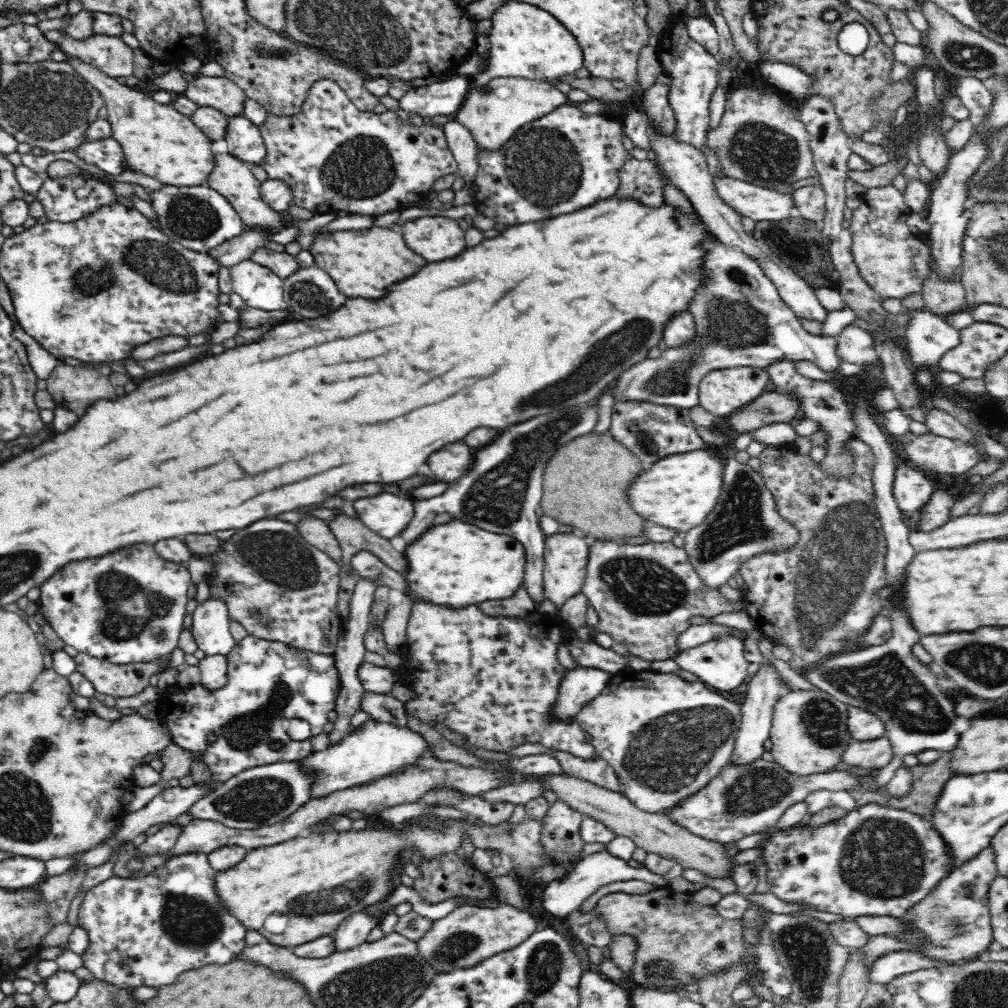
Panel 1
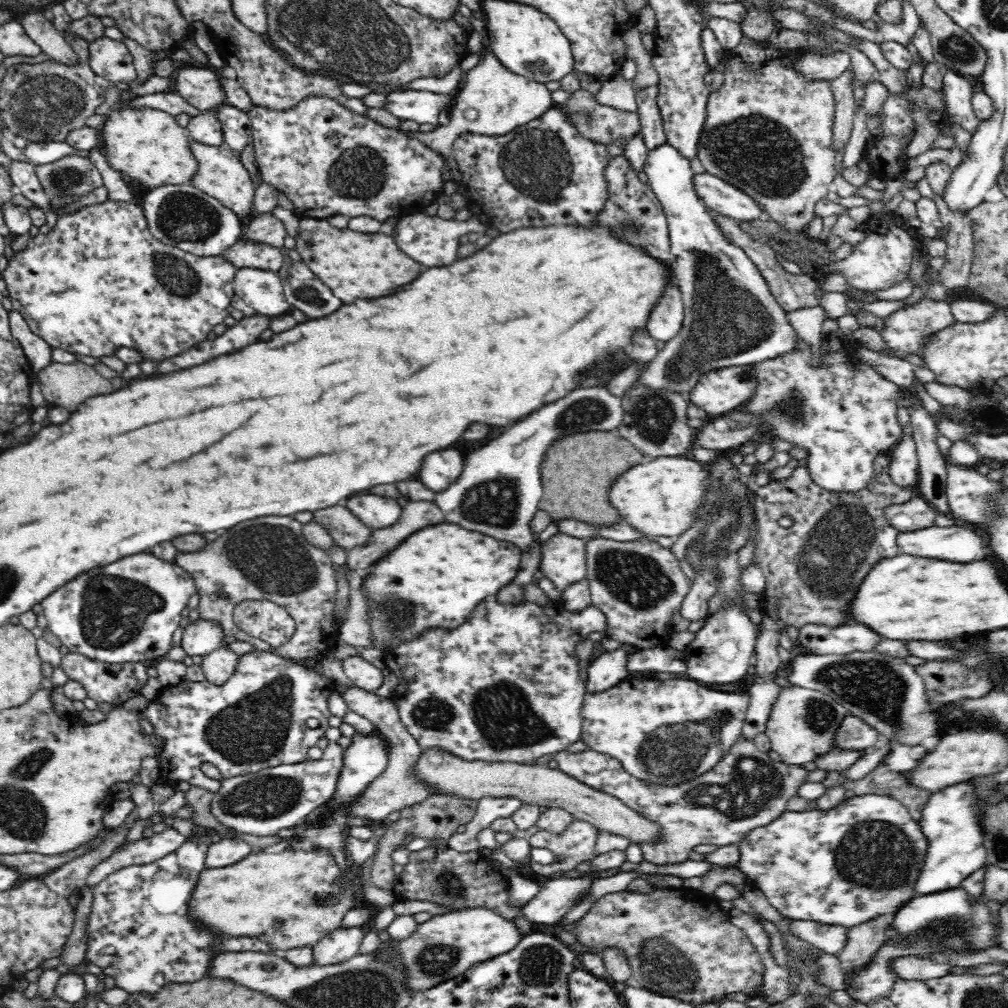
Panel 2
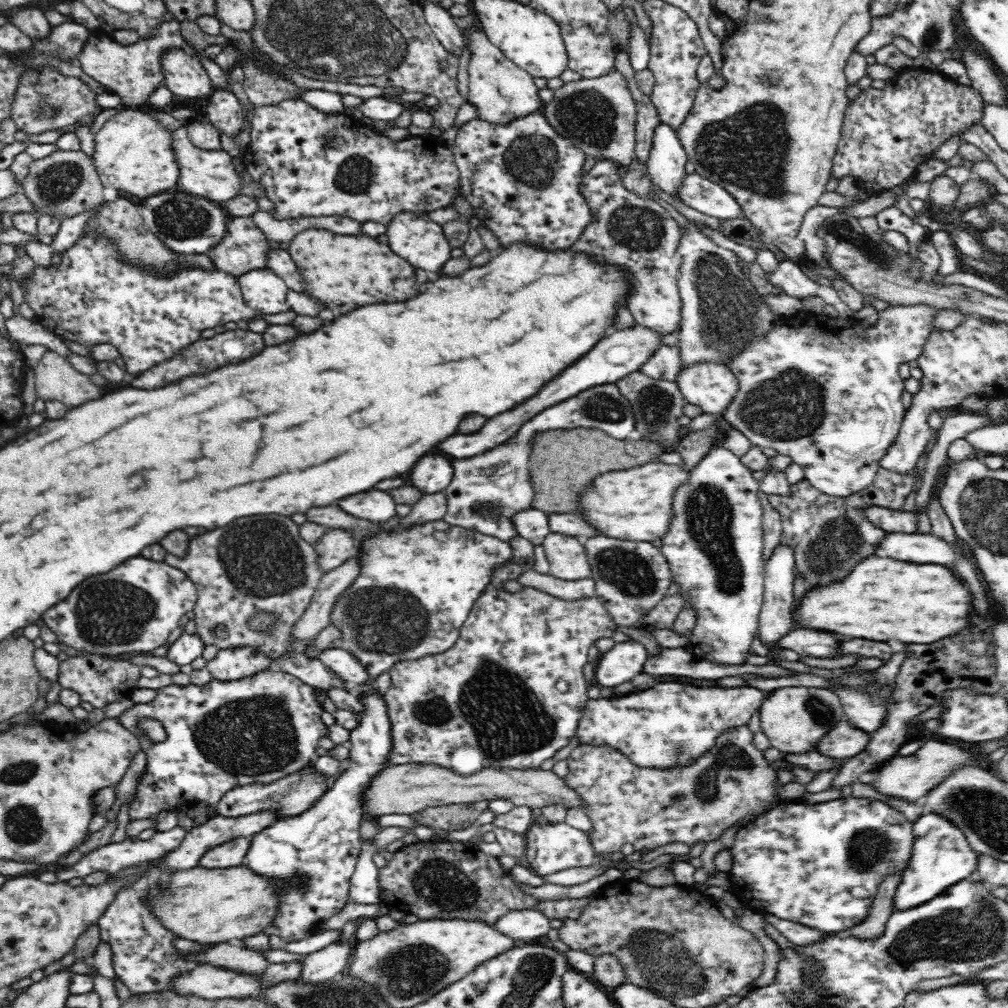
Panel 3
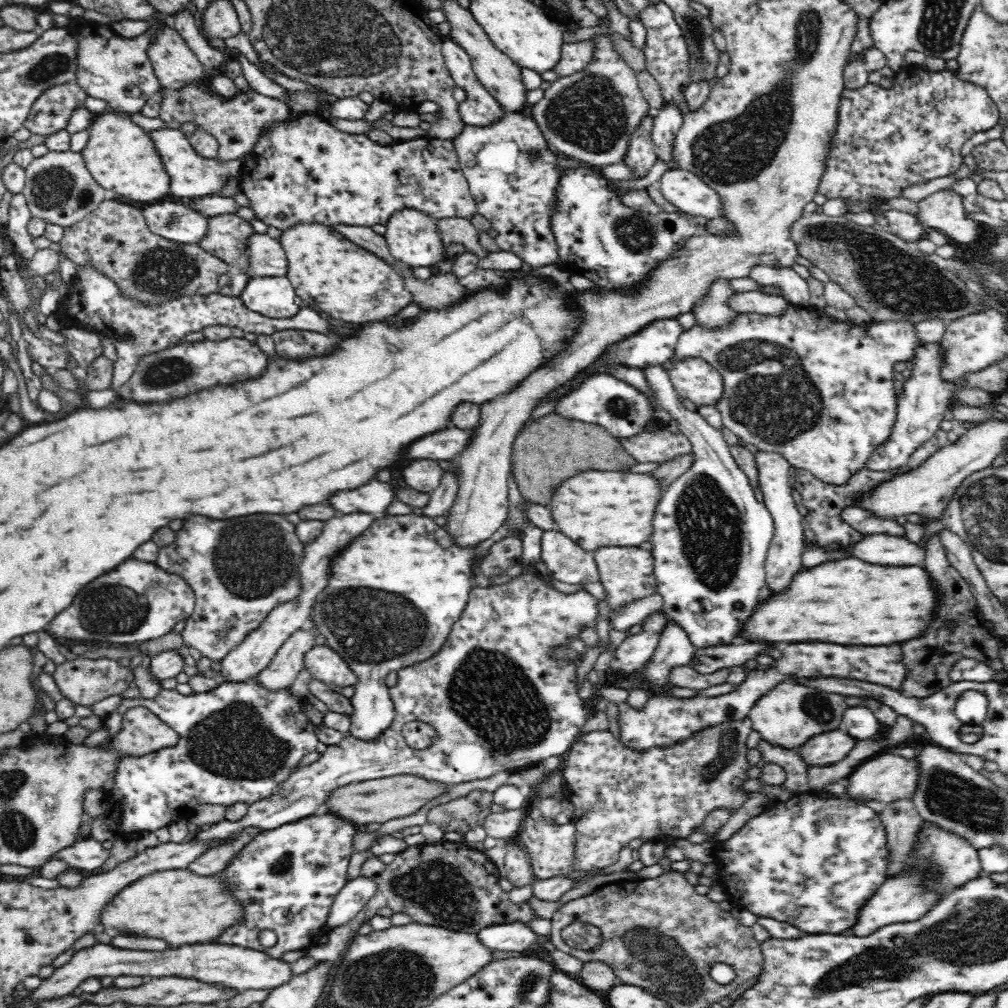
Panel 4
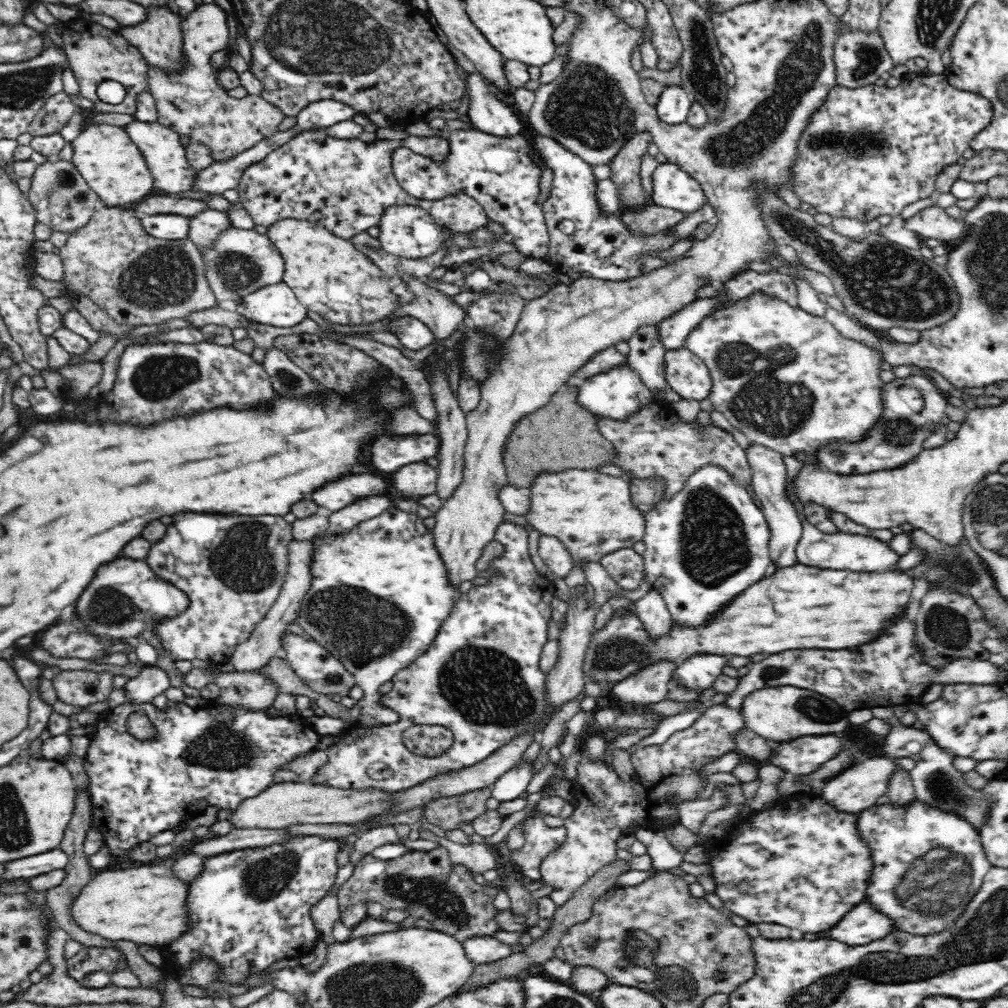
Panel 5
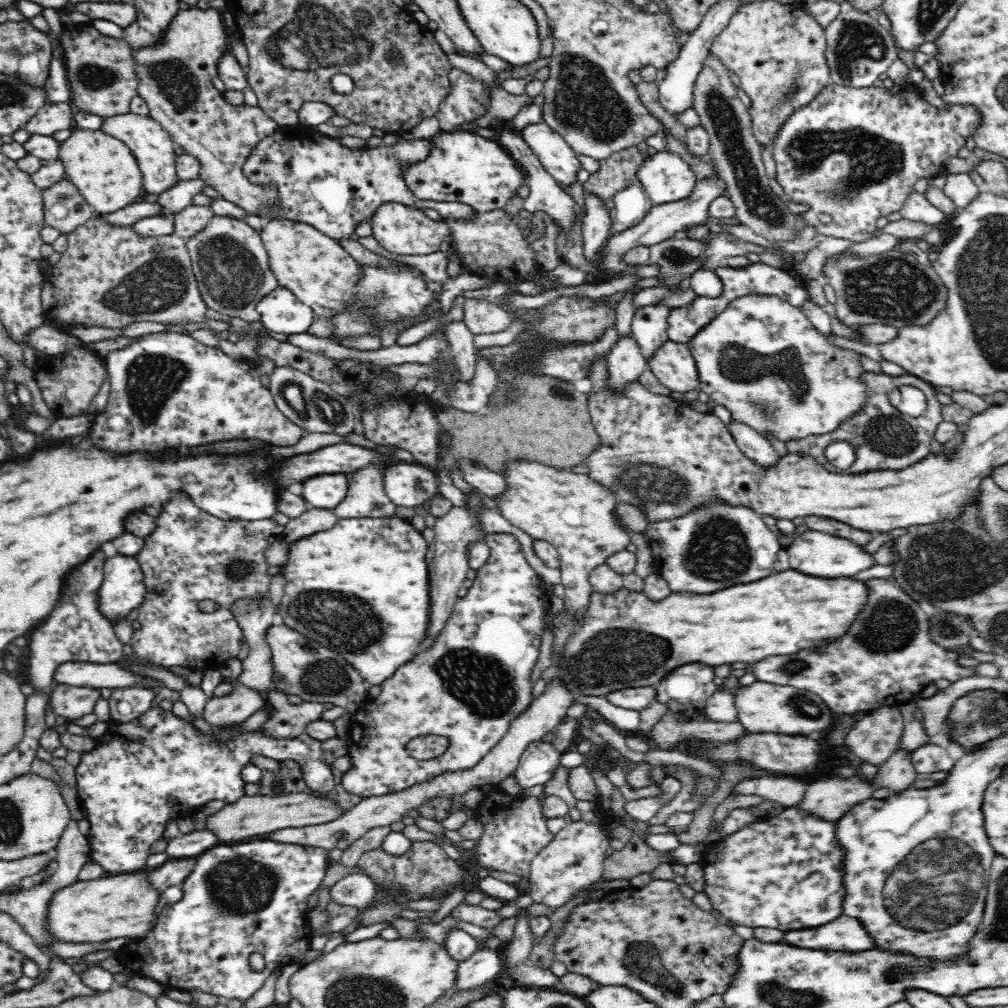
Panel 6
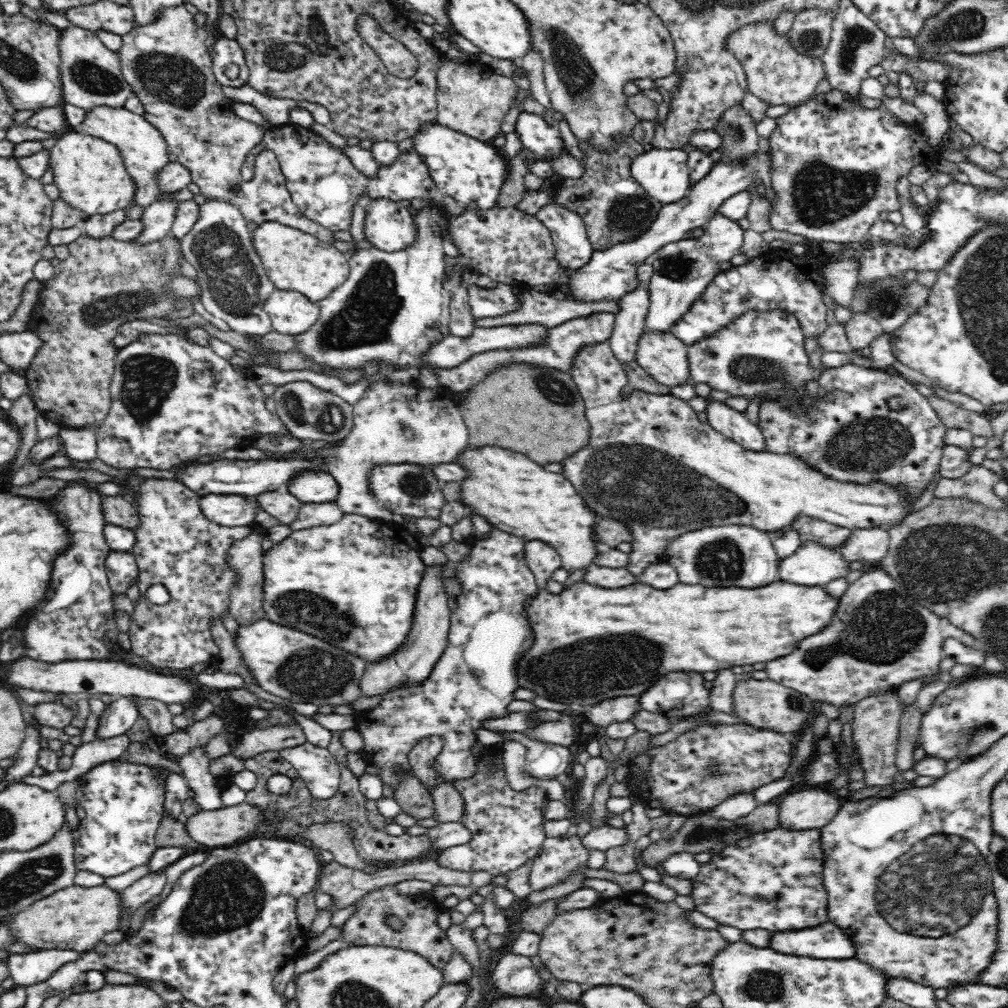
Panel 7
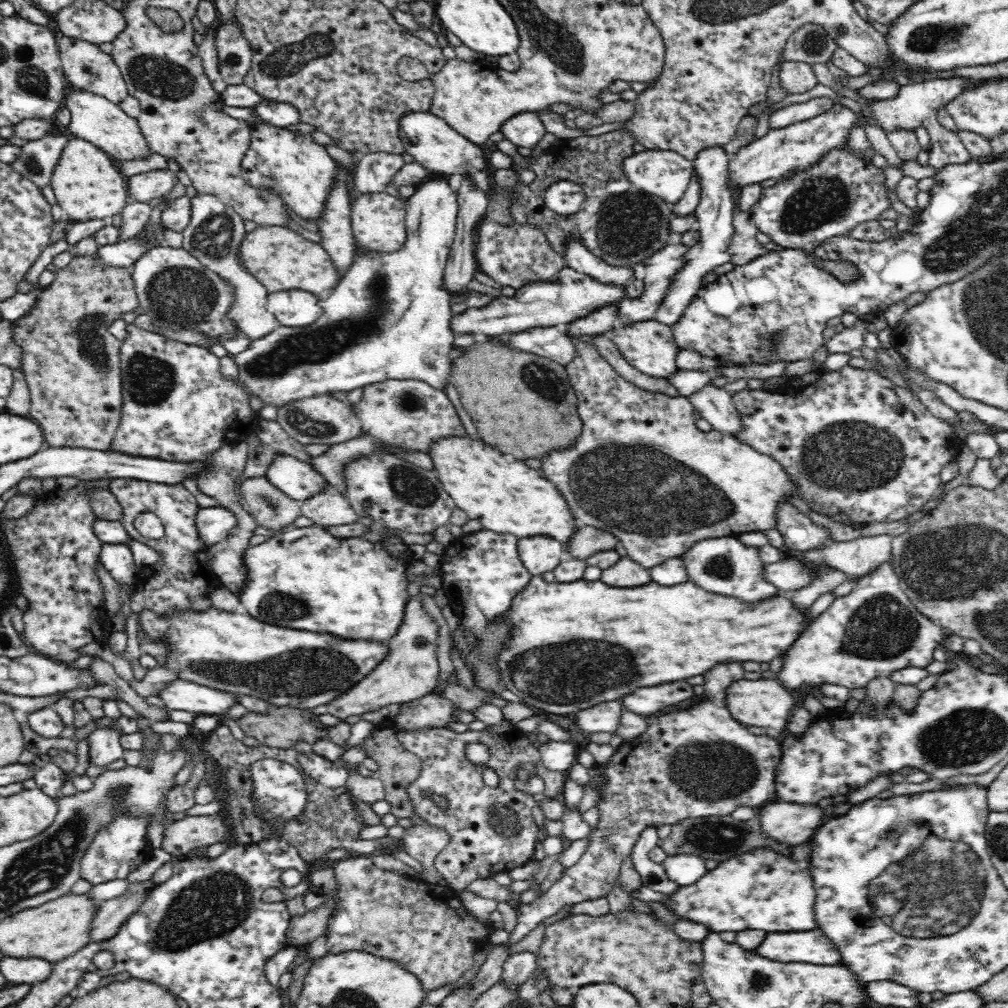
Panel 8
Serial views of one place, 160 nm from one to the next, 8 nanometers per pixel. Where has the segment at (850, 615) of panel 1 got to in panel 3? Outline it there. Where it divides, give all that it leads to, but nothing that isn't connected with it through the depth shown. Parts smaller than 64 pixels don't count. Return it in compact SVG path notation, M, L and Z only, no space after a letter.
M931 449L924 450L916 466L908 473L892 472L880 467L870 486L848 496L830 496L822 493L805 477L797 484L790 485L791 496L767 496L768 502L781 516L783 531L780 541L792 547L798 574L806 576L810 588L848 576L856 562L876 552L876 546L887 532L872 525L862 512L871 506L900 509L908 494L920 486L930 451Z

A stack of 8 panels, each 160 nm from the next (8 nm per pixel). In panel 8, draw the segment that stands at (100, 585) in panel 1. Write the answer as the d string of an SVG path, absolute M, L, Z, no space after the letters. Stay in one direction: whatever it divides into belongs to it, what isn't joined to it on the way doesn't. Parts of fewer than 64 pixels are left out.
M116 542L116 544L102 543L99 559L106 571L123 586L136 581L136 577L142 573L136 567L131 548L121 542Z

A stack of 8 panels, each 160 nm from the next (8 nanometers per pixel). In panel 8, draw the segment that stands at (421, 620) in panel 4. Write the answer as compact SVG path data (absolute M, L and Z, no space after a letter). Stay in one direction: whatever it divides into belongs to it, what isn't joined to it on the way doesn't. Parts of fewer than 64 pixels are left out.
M322 525L311 527L293 526L276 533L264 541L244 550L244 565L247 570L246 584L240 586L236 596L260 622L274 626L288 626L296 630L328 632L348 640L380 640L394 636L404 618L404 606L408 602L406 594L407 566L386 552L384 546L373 544L360 537L338 538L324 531Z

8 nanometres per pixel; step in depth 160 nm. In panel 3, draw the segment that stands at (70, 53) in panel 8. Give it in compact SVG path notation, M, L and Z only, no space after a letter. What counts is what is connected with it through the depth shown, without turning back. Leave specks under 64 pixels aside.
M164 20L156 26L156 30L140 38L134 44L120 44L111 35L99 30L89 31L88 40L80 51L78 61L81 69L90 78L100 83L105 92L118 95L122 99L121 104L126 109L142 109L144 104L160 86L163 85L162 67L160 67L160 54L168 48L180 48L184 46L185 39L180 31L180 21Z

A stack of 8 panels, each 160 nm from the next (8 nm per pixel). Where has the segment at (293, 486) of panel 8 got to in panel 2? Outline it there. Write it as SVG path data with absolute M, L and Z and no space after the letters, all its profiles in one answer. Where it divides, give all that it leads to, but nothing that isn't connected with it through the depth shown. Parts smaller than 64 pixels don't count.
M360 494L346 500L346 508L352 510L358 518L371 529L392 526L400 518L400 506L396 499Z

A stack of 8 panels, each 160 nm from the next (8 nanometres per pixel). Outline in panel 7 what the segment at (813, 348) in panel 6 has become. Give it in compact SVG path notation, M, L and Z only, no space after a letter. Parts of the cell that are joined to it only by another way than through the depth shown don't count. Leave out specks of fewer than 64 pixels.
M780 309L764 314L748 312L728 328L691 345L687 346L688 372L695 384L706 382L713 389L724 390L731 396L746 396L748 400L754 400L762 392L770 394L774 389L772 396L764 397L763 402L782 398L800 390L806 380L816 378L819 373L808 367L798 320Z

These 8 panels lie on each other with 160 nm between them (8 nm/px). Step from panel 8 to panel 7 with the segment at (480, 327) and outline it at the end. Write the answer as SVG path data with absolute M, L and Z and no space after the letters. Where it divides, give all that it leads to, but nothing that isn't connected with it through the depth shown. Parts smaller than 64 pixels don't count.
M771 148L767 151L758 150L758 152L754 152L754 154L748 154L746 158L734 158L734 160L728 160L728 162L722 160L715 163L710 169L710 172L689 189L688 194L684 198L681 198L678 202L663 205L658 216L654 219L652 226L641 237L636 237L632 241L615 244L608 250L593 251L591 259L586 263L586 266L576 270L566 268L563 271L562 281L554 285L553 288L547 292L541 292L541 294L551 296L551 298L557 298L557 300L571 300L571 302L580 302L581 304L620 301L626 294L640 287L636 278L638 266L644 263L651 254L654 254L654 251L660 250L667 244L682 240L684 236L686 236L690 230L694 230L694 228L703 228L708 224L710 216L712 216L716 210L719 210L719 206L727 198L748 190L754 181L763 182L767 186L767 198L773 197L773 190L770 186L771 169Z

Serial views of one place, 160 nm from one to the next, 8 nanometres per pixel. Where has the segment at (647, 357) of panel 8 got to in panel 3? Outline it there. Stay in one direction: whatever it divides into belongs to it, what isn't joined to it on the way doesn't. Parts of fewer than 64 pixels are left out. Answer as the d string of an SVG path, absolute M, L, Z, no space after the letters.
M717 362L687 365L678 372L675 381L687 402L699 406L702 412L719 416L738 390L736 375Z

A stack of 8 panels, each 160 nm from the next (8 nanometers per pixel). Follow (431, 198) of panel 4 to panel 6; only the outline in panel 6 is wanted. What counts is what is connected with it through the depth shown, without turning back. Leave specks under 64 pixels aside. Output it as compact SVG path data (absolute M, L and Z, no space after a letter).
M296 123L290 126L279 125L276 131L260 141L243 164L243 173L252 184L276 184L281 198L281 211L278 218L303 222L317 228L330 238L348 238L354 234L356 226L362 220L370 220L380 204L393 202L409 207L432 208L444 219L464 220L478 212L461 202L440 202L438 200L422 200L408 188L405 172L418 162L428 158L432 143L428 139L400 140L393 147L380 144L377 148L350 149L342 145L338 138L320 133L315 127Z

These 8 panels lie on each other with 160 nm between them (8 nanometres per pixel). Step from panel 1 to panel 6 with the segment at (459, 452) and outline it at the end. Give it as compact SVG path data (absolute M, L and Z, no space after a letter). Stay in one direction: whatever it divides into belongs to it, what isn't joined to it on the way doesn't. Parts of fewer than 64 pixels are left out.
M394 462L384 469L382 487L396 506L419 508L440 494L438 478L432 468L414 462Z

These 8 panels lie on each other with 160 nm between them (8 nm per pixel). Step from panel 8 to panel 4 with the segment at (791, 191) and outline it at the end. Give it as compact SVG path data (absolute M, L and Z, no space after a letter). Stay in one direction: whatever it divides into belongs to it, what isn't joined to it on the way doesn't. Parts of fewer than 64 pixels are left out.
M907 66L894 74L892 78L894 86L892 88L884 89L877 84L866 84L862 88L855 90L846 89L840 94L840 102L838 106L838 118L836 118L836 130L834 134L830 136L830 146L828 146L828 154L824 158L824 172L820 176L820 182L818 188L816 188L817 194L822 194L826 197L826 200L830 199L842 199L846 206L851 206L853 203L866 204L882 204L891 198L898 198L909 186L918 185L920 183L931 181L932 179L948 176L958 172L960 166L962 166L963 158L963 146L964 143L974 134L981 133L990 130L999 118L998 107L995 102L990 98L990 95L984 88L975 86L970 82L963 82L956 74L951 71L934 71L930 72L923 67Z

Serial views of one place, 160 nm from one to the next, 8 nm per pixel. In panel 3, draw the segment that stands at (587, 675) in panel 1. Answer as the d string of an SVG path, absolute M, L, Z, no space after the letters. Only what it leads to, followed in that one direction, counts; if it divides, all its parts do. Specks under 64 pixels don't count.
M630 639L615 643L596 662L596 685L619 688L620 684L643 672L648 657L648 651L639 641Z

